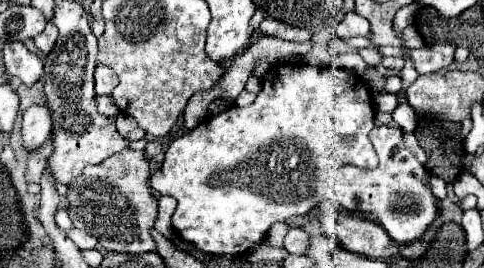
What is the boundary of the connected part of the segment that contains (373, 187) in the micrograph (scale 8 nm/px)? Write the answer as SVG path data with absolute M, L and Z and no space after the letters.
M375 127L369 133L369 139L379 155L379 167L341 167L333 179L333 201L337 201L345 211L373 215L373 219L389 233L395 243L407 245L417 241L437 217L437 199L431 193L429 173L417 161L415 153L405 147L403 131L399 127Z

